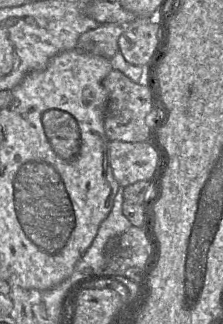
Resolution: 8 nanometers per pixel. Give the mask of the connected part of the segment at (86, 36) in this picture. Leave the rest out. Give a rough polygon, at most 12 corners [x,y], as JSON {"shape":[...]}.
{"shape":[[103,24],[83,33],[75,49],[111,59],[124,32]]}

